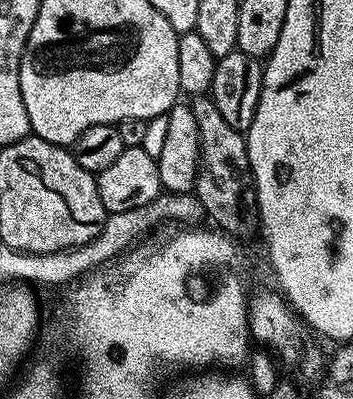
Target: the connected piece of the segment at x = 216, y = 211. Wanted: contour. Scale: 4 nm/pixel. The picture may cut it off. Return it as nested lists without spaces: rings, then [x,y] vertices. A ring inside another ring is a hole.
[[[211,95],[197,96],[190,104],[194,116],[194,126],[198,126],[200,161],[196,164],[194,191],[202,206],[206,206],[208,220],[219,231],[238,236],[246,228],[244,212],[251,213],[254,208],[254,189],[252,187],[252,167],[248,157],[248,142],[245,133],[240,132],[214,106]]]

